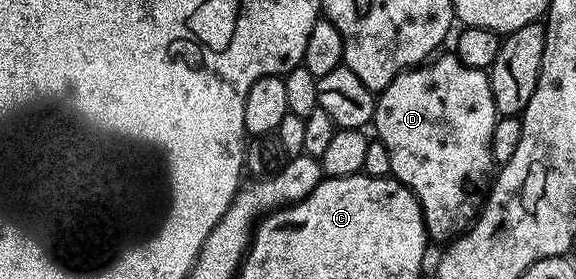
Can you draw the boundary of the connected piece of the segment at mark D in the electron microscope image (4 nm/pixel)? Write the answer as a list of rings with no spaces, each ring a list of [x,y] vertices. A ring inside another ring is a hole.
[[[448,52],[448,54],[443,54],[441,53],[439,56],[433,57],[421,65],[413,66],[410,70],[404,70],[386,89],[379,91],[378,97],[376,98],[374,127],[376,126],[375,137],[382,144],[386,144],[386,152],[390,152],[391,177],[397,178],[420,201],[420,211],[424,217],[424,226],[428,229],[429,239],[433,243],[441,242],[441,244],[447,244],[459,238],[464,231],[470,229],[472,223],[480,215],[480,211],[486,201],[486,195],[490,189],[490,175],[494,170],[491,140],[494,136],[498,115],[496,105],[494,104],[494,96],[492,95],[491,77],[483,70],[470,68],[466,64],[462,64],[462,60],[457,58],[455,53]]]

